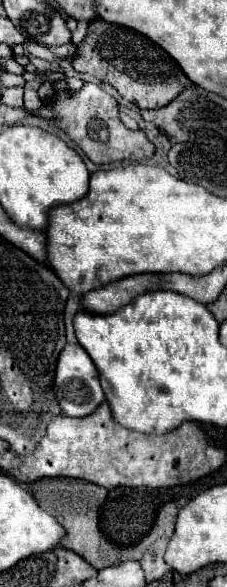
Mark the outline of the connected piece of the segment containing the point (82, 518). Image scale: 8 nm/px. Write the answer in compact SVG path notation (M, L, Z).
M42 479L36 483L36 487L30 487L32 495L36 497L38 505L48 511L50 515L54 515L62 527L66 529L66 537L62 539L62 545L74 553L80 553L80 557L84 557L92 567L96 569L104 569L104 567L112 567L122 563L122 561L136 560L139 561L148 547L160 538L171 538L175 530L175 522L177 519L178 509L180 509L180 501L170 501L158 509L158 515L146 537L136 545L119 546L110 543L102 531L100 531L100 509L106 503L108 491L104 487L86 483L86 481L78 481L78 479Z

